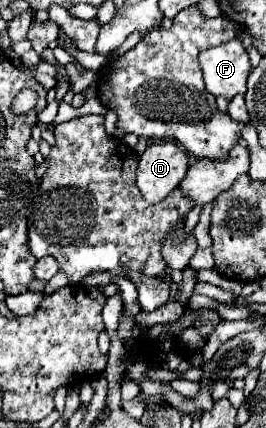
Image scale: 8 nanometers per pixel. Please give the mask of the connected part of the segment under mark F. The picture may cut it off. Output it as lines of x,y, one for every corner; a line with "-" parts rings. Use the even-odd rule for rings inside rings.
240,37
200,53
200,65
204,73
204,85
212,95
224,95
226,99
232,99
238,93
246,93
250,59

